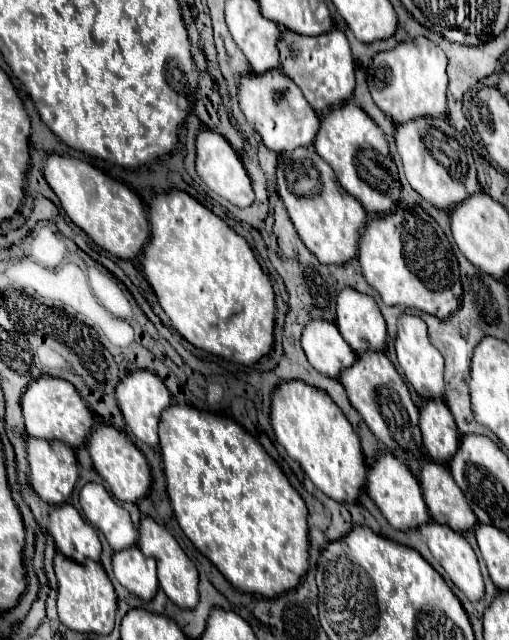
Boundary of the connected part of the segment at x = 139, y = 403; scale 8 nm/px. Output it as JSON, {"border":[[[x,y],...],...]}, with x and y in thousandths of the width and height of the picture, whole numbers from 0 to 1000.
{"border":[[[287,577],[259,580],[259,583],[251,583],[251,586],[228,602],[224,617],[228,617],[228,623],[232,623],[236,642],[240,642],[244,655],[248,655],[248,664],[255,667],[255,673],[259,673],[275,689],[283,689],[287,695],[310,698],[310,661],[314,661],[314,645],[338,630],[334,611],[330,611],[326,602],[318,598],[318,592],[314,592],[306,583],[287,580]]]}

